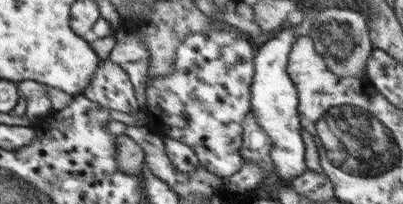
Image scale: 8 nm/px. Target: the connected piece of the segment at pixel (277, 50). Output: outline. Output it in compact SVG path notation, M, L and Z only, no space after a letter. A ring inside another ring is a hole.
M287 24L269 42L266 42L255 55L255 73L251 84L251 112L254 119L271 136L272 148L269 155L273 160L275 177L294 178L306 169L305 144L302 138L302 126L298 118L297 88L287 71L287 62L294 42L299 37L292 33L293 26Z

